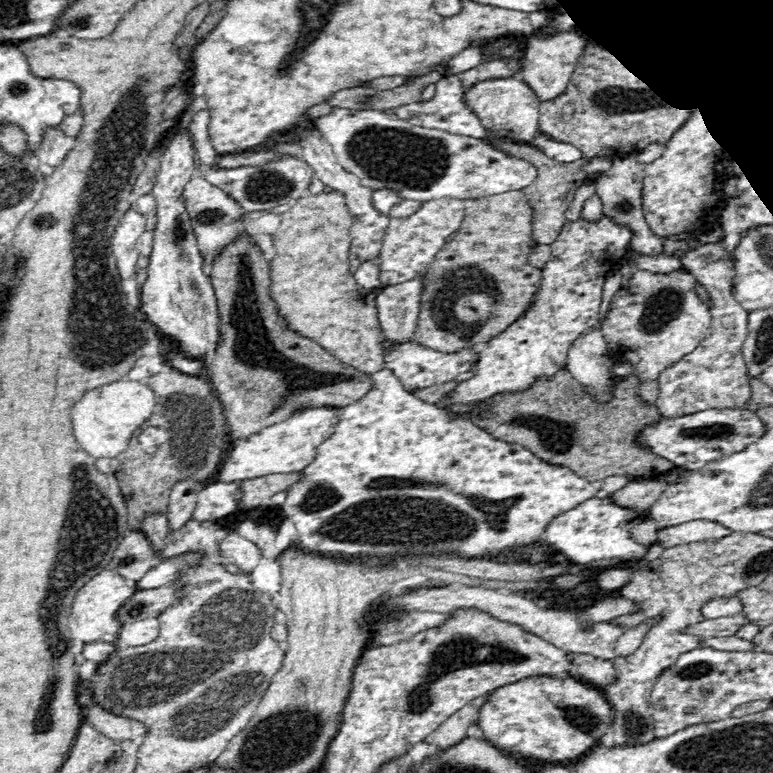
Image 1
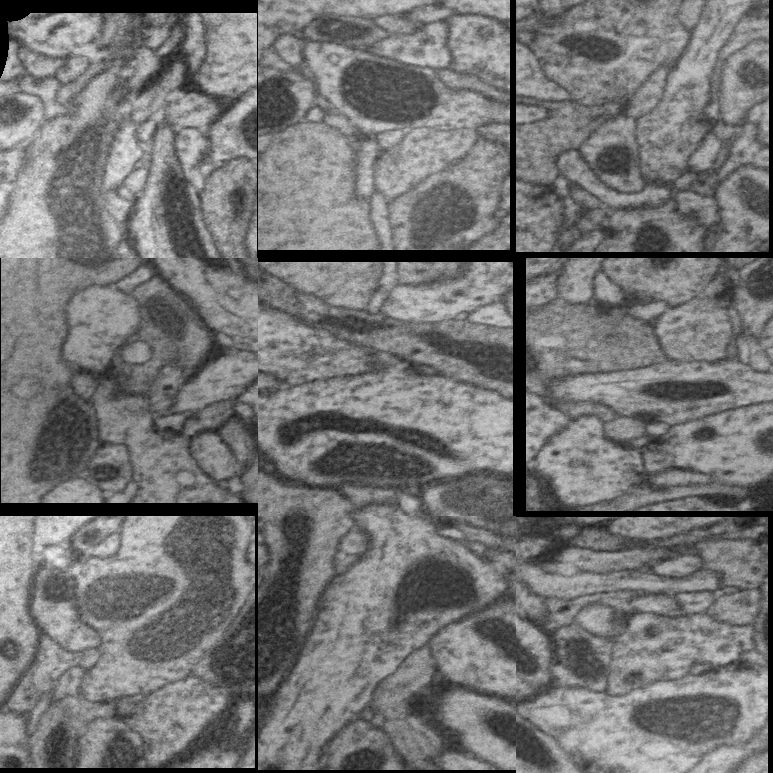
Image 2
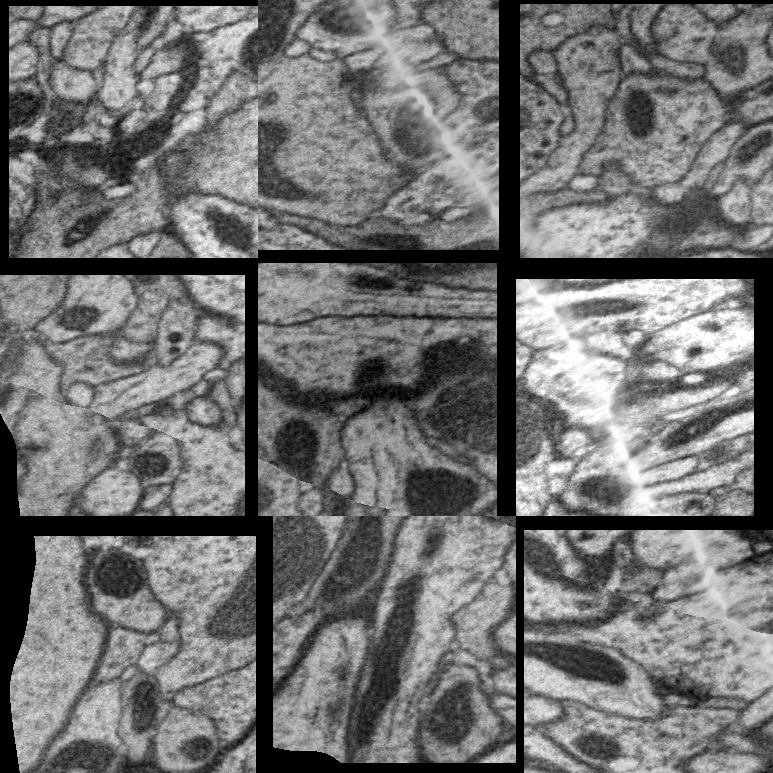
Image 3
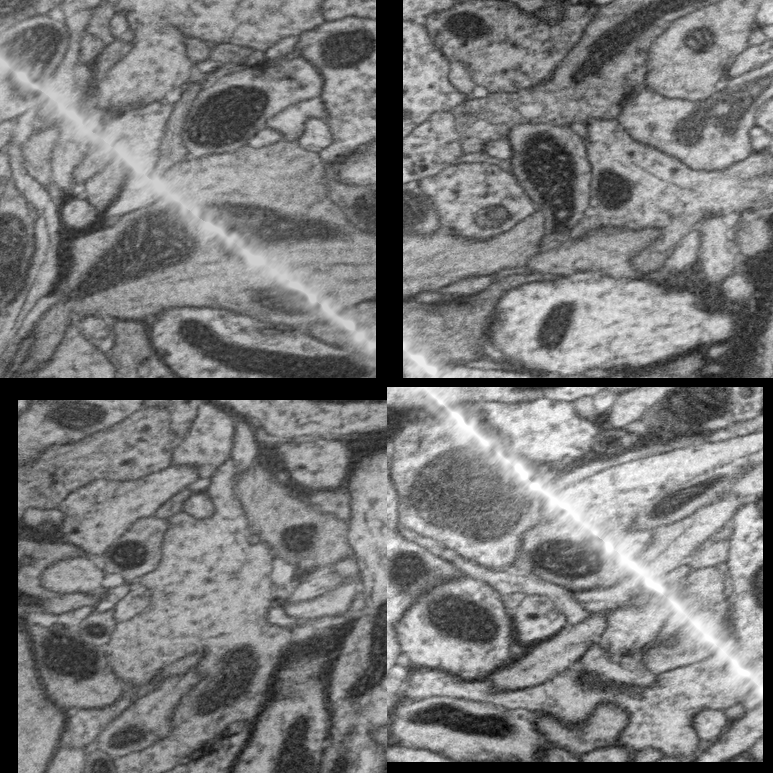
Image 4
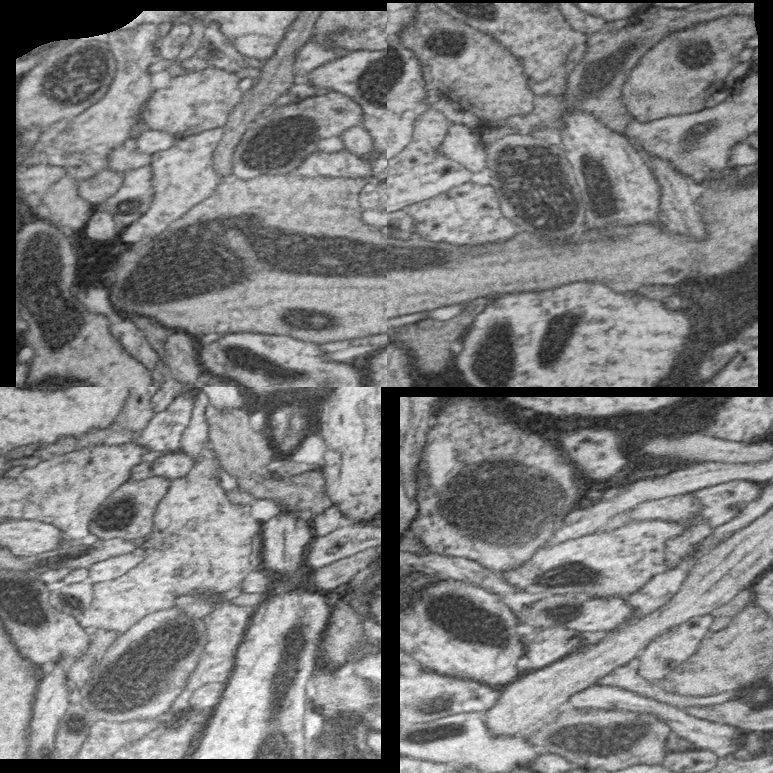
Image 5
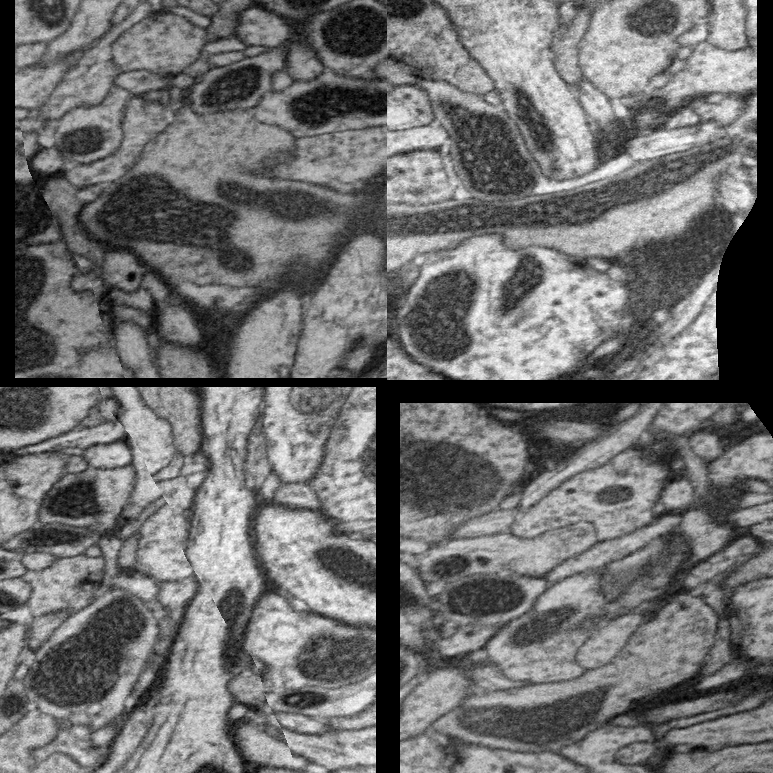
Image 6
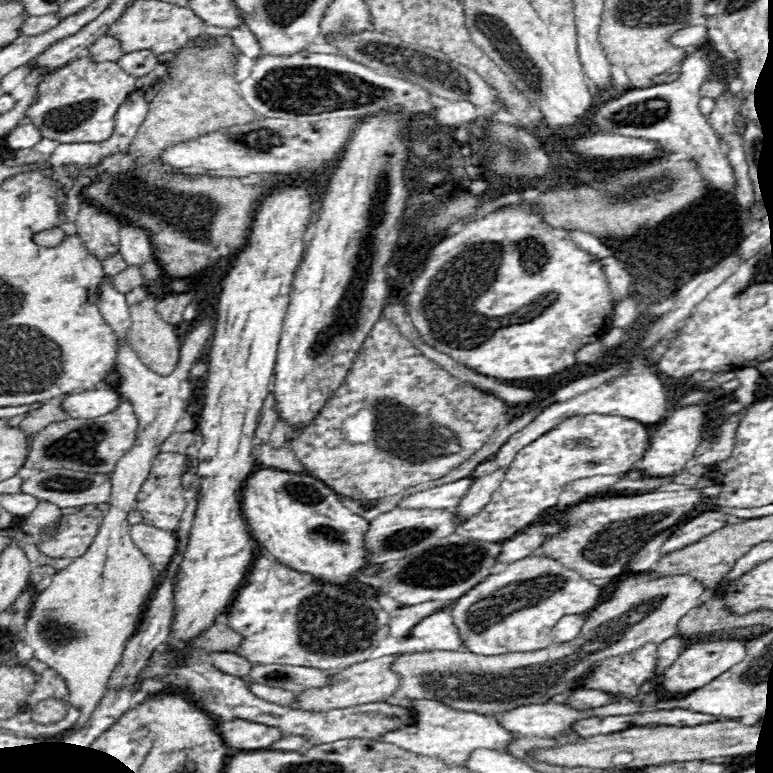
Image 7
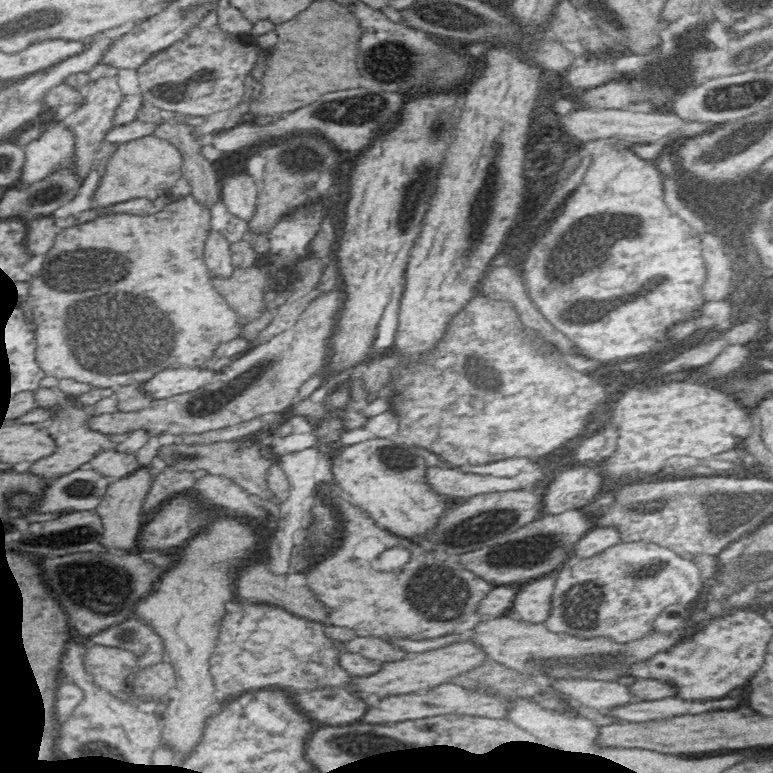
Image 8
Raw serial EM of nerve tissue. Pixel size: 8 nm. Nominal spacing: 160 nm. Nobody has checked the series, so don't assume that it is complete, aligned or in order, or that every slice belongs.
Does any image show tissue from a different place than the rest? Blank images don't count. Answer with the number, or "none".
none

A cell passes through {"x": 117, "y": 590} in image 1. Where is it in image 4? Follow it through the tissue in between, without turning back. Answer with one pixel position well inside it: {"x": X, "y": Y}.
{"x": 78, "y": 575}

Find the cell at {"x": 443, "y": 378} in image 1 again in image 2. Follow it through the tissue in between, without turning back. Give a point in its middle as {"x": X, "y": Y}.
{"x": 536, "y": 213}

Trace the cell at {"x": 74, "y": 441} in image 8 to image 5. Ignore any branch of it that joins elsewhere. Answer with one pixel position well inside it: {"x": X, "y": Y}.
{"x": 66, "y": 492}

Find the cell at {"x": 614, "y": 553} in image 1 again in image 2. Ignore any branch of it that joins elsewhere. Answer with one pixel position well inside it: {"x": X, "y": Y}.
{"x": 584, "y": 469}

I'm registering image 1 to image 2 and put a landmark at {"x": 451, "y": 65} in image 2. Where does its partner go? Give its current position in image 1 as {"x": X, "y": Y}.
{"x": 452, "y": 126}

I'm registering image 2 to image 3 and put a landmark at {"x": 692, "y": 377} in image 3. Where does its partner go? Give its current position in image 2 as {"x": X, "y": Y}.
{"x": 710, "y": 470}

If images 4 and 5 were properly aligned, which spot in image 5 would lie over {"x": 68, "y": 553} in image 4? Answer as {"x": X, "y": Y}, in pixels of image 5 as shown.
{"x": 51, "y": 520}

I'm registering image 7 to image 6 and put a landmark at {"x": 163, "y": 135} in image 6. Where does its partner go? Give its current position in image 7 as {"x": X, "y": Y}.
{"x": 152, "y": 120}

